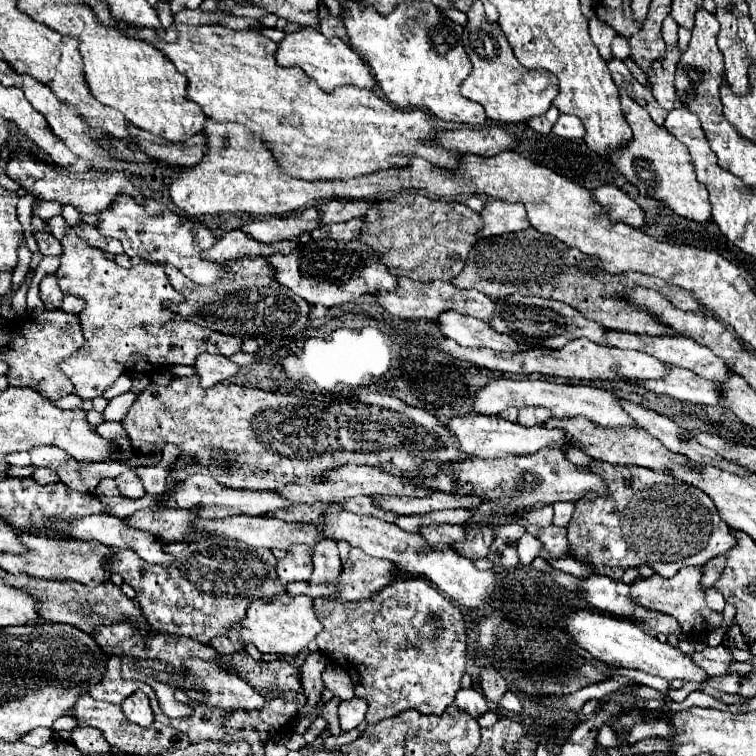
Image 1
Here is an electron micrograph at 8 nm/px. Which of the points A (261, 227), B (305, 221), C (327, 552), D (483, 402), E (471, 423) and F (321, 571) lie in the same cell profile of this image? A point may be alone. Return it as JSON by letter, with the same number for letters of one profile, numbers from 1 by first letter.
{"A":1,"B":1,"C":2,"D":3,"E":4,"F":2}

